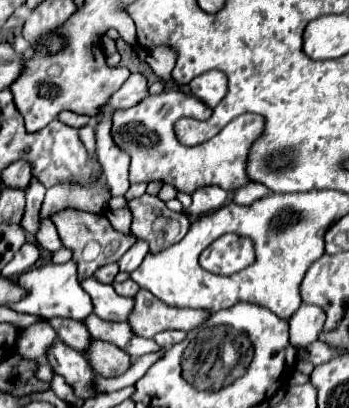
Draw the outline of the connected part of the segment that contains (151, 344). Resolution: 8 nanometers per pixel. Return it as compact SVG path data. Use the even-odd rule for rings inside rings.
M134 336L134 342L130 342L130 346L126 348L126 352L132 356L132 360L138 358L138 356L142 356L142 354L160 352L160 350L162 350L162 348L160 348L154 340L150 340L150 338L140 338L140 336Z

